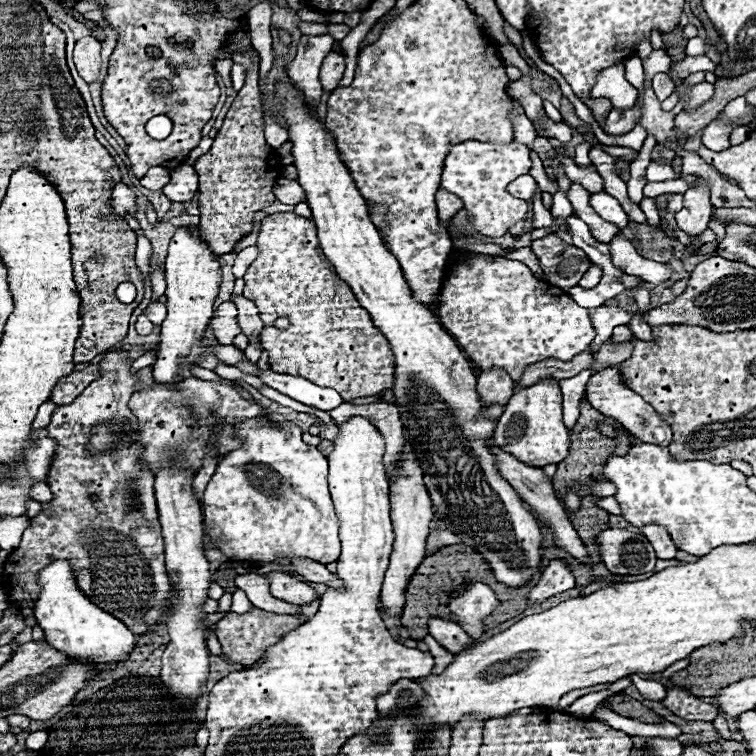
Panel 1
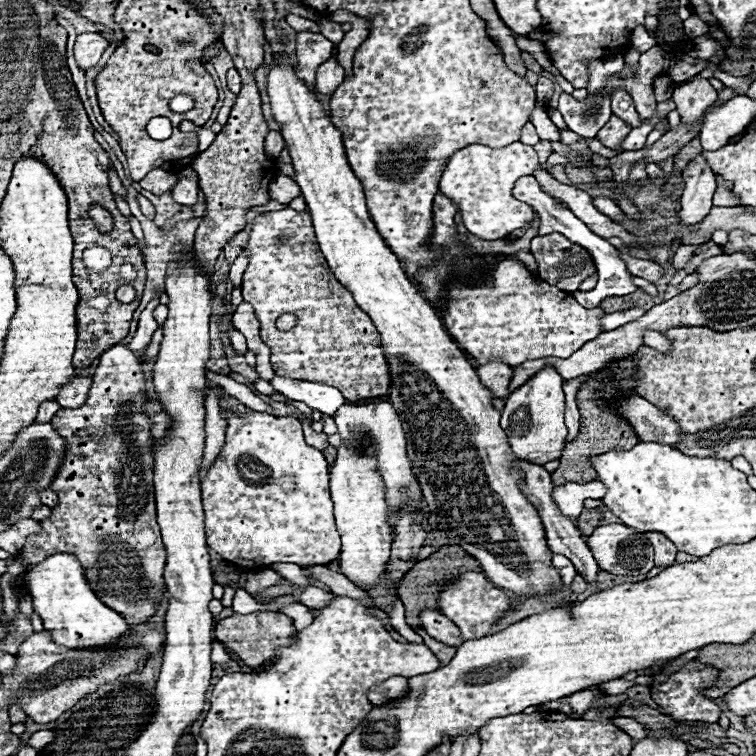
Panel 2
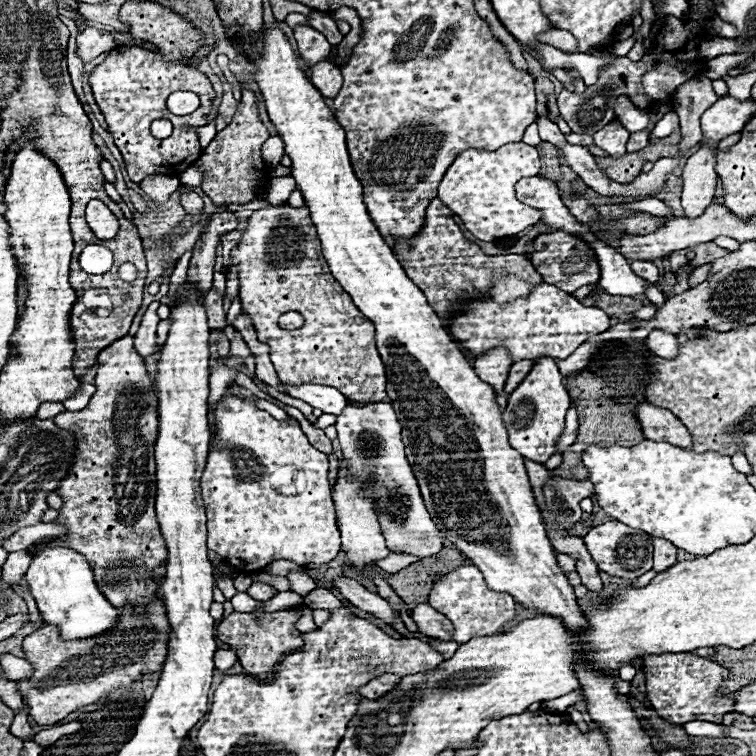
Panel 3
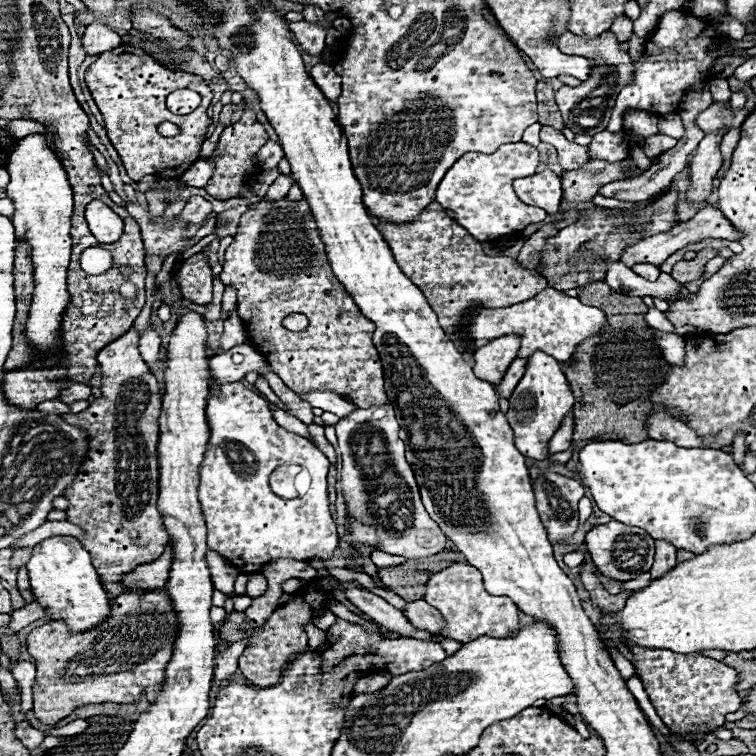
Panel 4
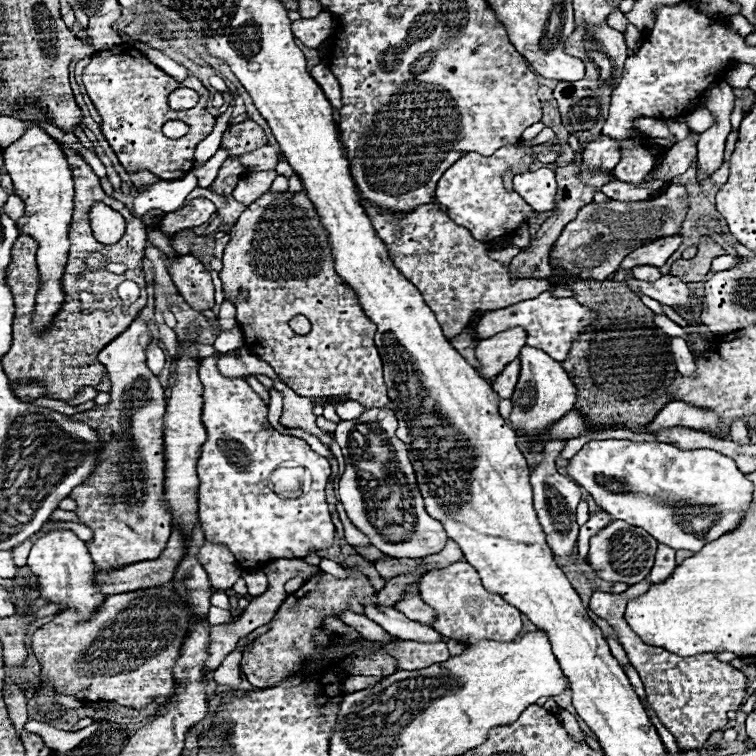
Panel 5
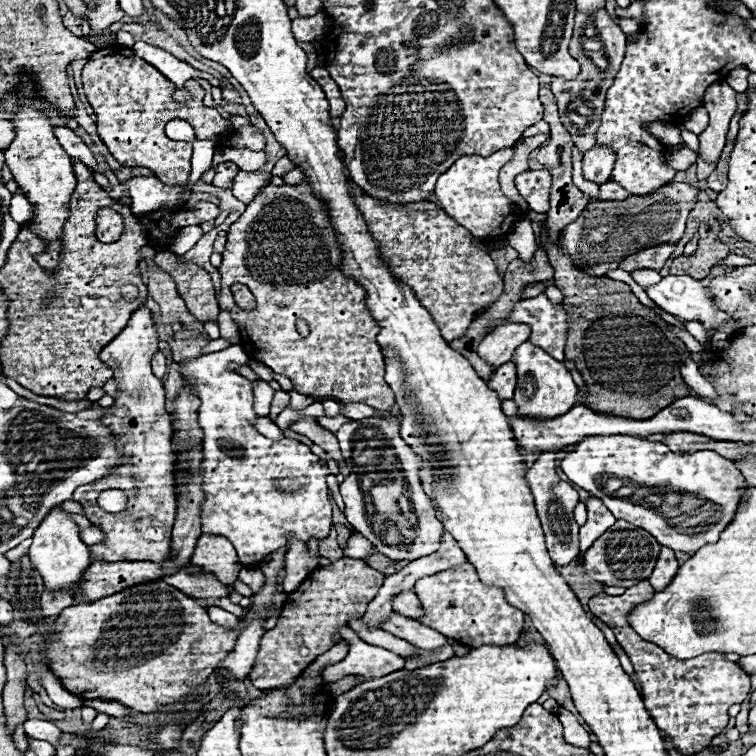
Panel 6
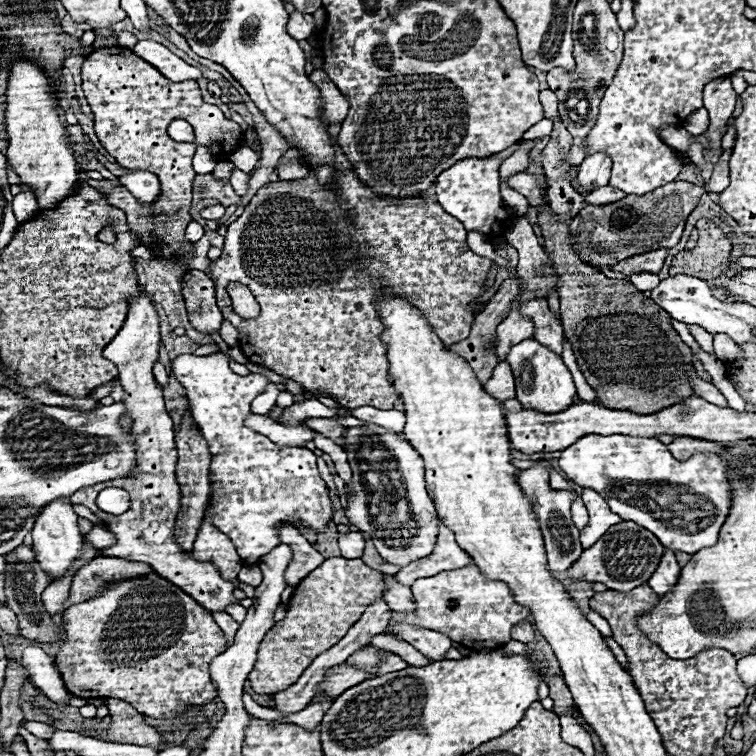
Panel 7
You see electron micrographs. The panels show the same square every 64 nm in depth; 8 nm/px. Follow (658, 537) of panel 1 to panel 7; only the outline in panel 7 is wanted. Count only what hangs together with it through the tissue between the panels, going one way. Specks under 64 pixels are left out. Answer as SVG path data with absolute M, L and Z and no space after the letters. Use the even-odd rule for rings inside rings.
M664 550L664 556L662 556L656 572L652 574L652 580L648 580L648 584L654 588L654 592L658 596L662 596L664 592L670 592L674 588L678 576L680 576L680 566L674 558L674 552Z

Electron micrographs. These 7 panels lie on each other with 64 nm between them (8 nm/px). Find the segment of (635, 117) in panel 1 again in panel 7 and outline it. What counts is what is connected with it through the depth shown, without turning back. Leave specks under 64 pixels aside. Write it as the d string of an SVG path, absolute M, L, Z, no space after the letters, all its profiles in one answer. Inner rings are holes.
M596 152L592 156L586 156L580 164L578 182L586 188L600 188L608 184L608 172L612 168L612 160L608 160L608 154Z

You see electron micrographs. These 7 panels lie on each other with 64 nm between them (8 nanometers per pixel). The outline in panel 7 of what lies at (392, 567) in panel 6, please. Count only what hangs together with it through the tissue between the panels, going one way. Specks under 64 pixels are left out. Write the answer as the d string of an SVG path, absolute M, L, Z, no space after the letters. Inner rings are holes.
M364 534L364 538L366 538L366 548L364 548L364 564L368 564L370 568L380 570L380 572L384 572L384 574L396 574L396 572L398 572L396 564L388 564L386 560L382 560L382 556L376 552L374 544L370 542L370 536L368 536L368 534Z

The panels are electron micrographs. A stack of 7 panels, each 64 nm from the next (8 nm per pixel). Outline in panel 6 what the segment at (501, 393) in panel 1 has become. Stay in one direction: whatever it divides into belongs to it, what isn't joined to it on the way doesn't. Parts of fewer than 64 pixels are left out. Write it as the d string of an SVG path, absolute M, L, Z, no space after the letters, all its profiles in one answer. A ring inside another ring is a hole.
M502 324L480 342L478 354L482 360L488 360L492 368L496 368L510 362L512 352L516 352L516 348L528 340L528 336L530 328L526 324Z

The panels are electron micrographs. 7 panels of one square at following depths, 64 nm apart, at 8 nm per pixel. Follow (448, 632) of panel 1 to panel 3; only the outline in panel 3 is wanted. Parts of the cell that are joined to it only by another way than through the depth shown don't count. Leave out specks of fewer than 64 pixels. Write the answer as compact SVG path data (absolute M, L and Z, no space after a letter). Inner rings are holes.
M418 604L412 610L412 620L418 624L424 636L452 642L452 632L454 632L452 622L444 614L436 612L430 604Z

